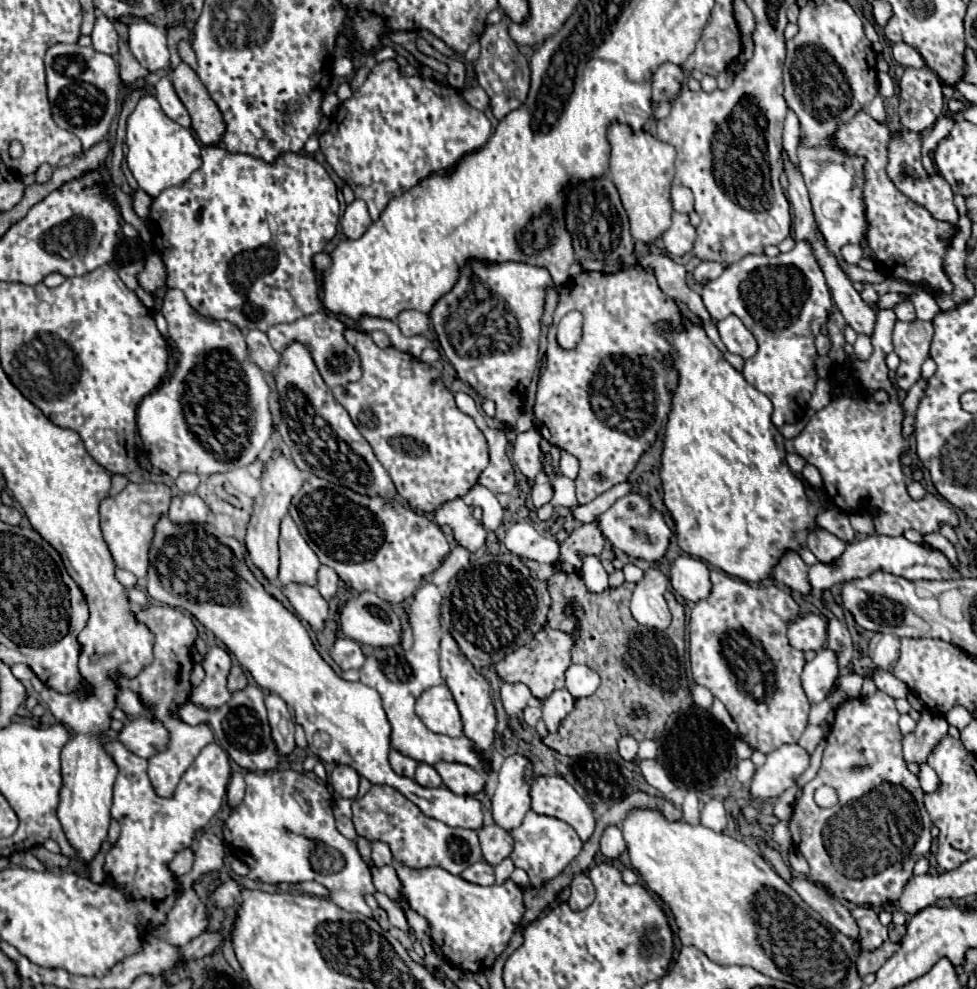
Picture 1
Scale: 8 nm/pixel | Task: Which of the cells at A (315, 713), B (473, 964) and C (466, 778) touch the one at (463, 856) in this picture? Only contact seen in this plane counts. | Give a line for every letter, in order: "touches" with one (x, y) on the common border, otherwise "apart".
A: touches (421, 810)
B: touches (427, 866)
C: apart

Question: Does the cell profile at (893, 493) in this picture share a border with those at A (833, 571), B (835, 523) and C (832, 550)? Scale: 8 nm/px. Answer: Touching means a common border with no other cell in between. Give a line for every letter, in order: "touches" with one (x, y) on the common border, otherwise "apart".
A: touches (888, 535)
B: touches (842, 509)
C: apart

